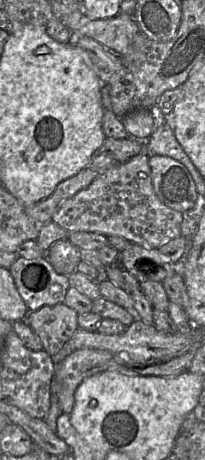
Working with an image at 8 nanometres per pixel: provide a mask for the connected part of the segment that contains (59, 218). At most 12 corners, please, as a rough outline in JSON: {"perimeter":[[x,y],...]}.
{"perimeter":[[148,156],[117,163],[52,222],[158,249],[184,213],[154,192]]}

